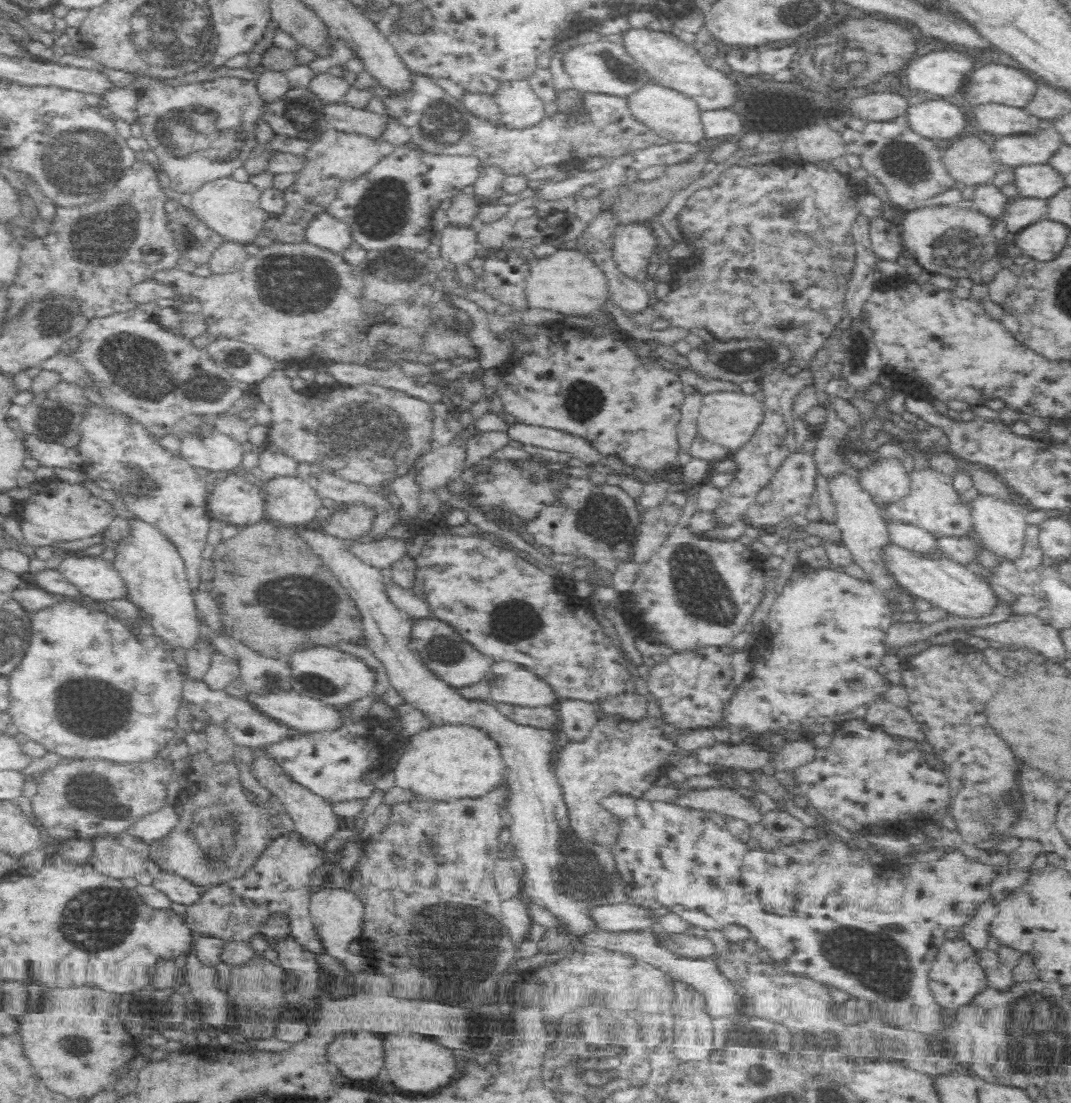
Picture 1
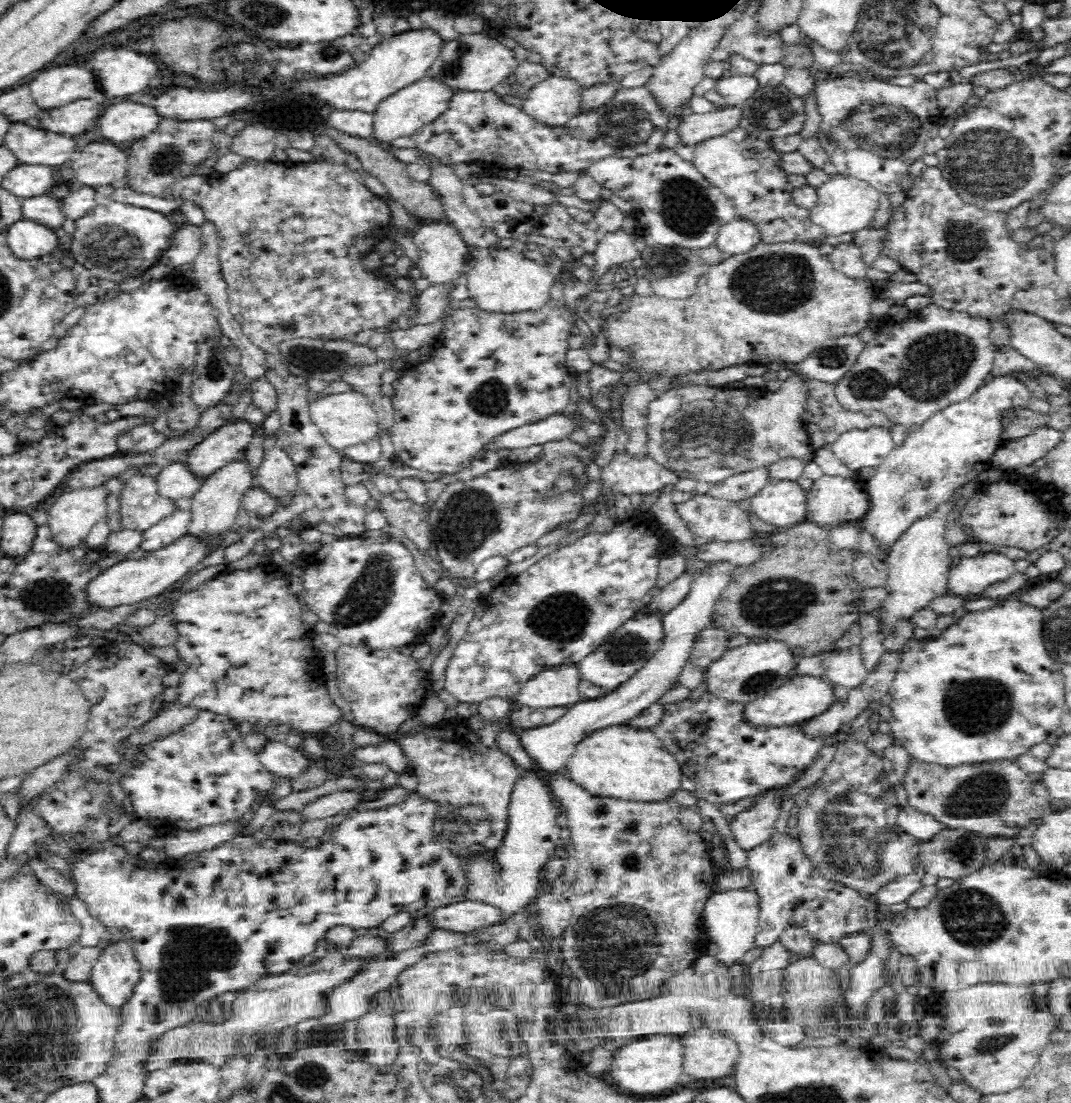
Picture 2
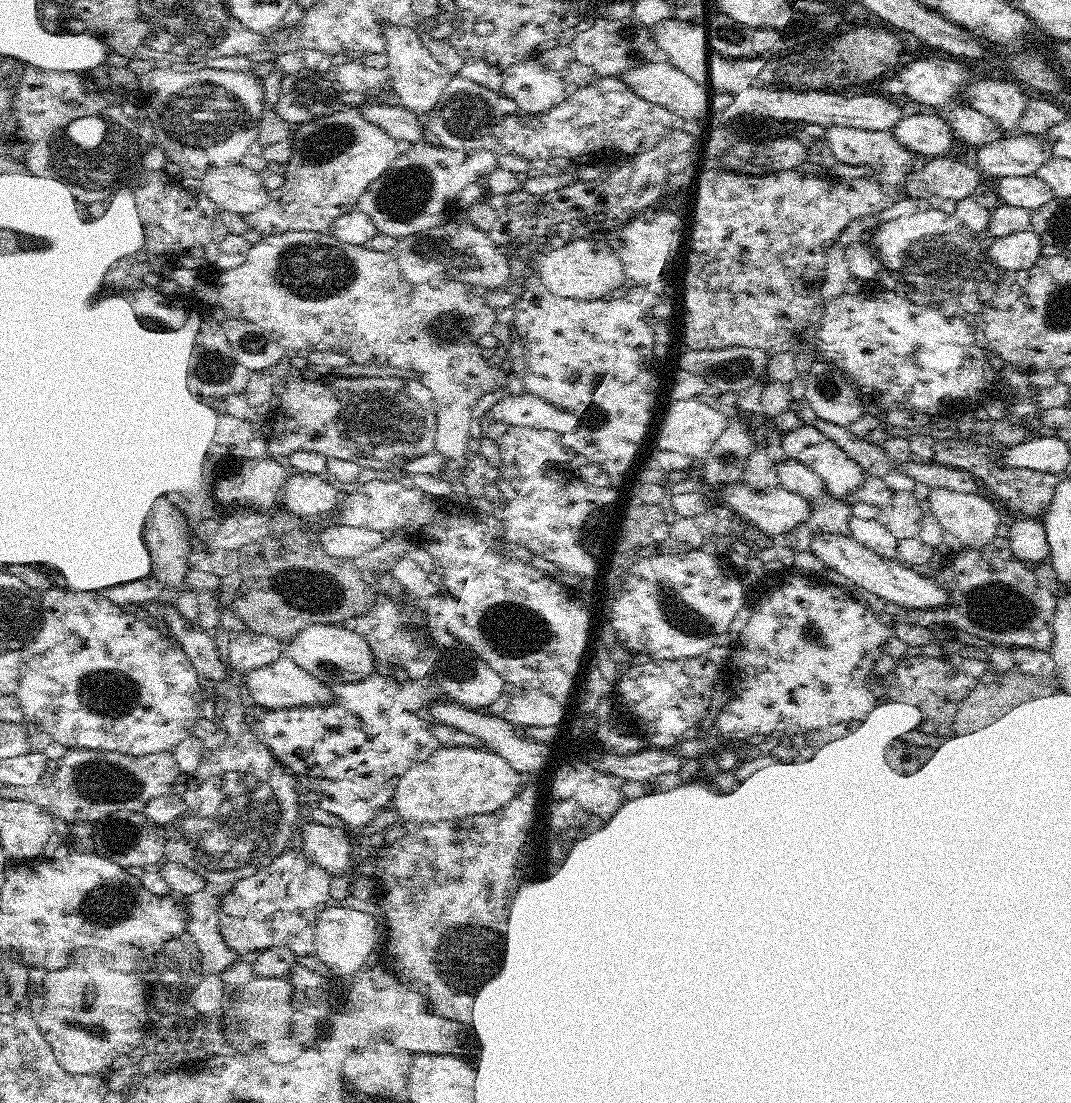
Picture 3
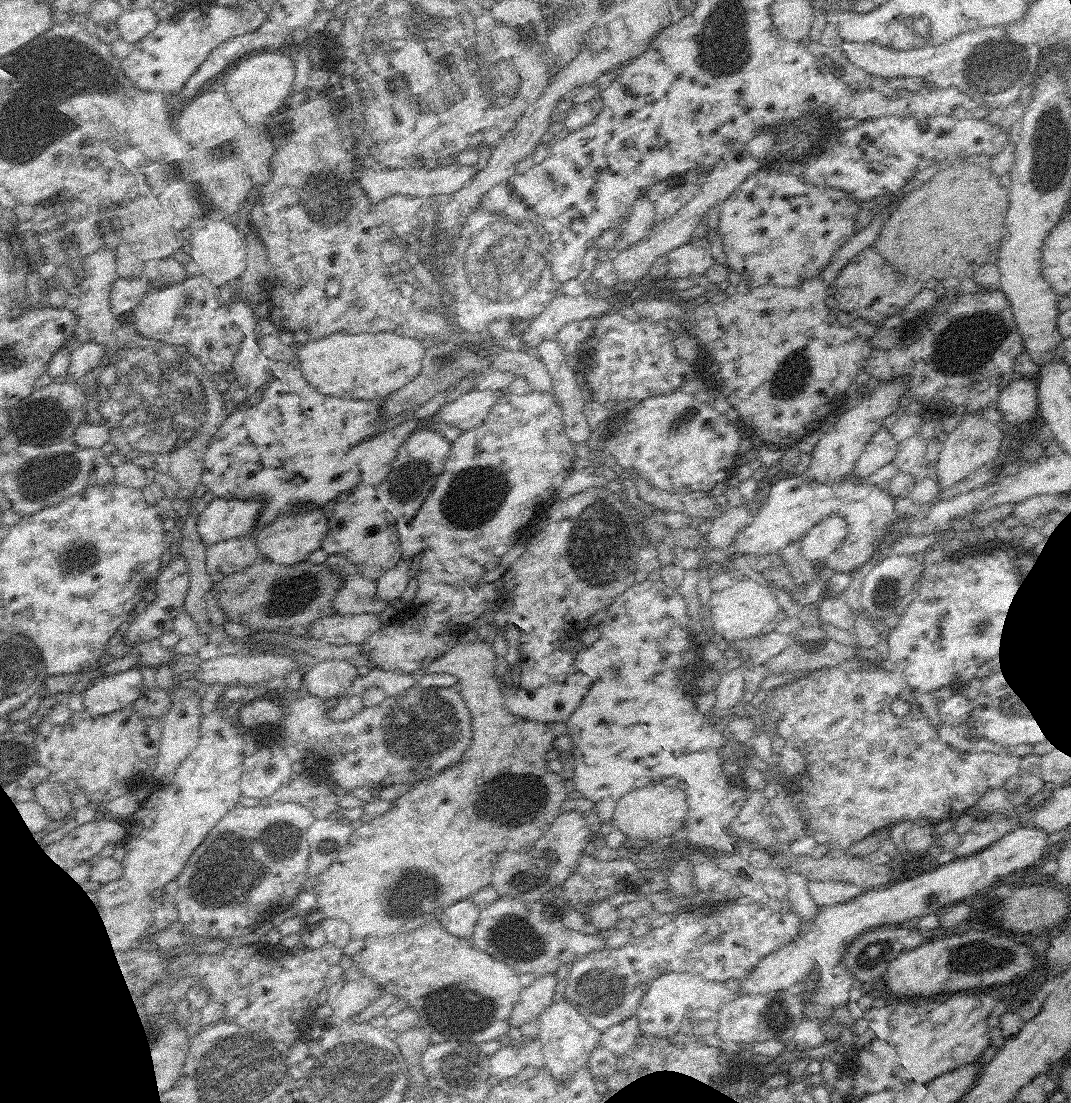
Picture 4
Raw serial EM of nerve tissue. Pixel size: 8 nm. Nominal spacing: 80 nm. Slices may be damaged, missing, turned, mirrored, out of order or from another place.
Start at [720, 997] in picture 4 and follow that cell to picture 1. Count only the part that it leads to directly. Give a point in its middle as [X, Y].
[519, 108]

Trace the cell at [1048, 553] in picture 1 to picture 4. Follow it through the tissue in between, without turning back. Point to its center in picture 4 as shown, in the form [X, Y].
[1016, 403]

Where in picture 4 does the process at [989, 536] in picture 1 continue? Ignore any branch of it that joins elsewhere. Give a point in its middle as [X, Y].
[975, 441]

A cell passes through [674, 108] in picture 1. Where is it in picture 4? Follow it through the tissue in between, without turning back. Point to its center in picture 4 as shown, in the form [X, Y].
[780, 968]

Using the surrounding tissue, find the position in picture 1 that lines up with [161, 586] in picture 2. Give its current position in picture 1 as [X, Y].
[909, 586]

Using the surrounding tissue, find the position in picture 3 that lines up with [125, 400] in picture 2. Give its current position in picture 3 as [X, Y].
[920, 411]

